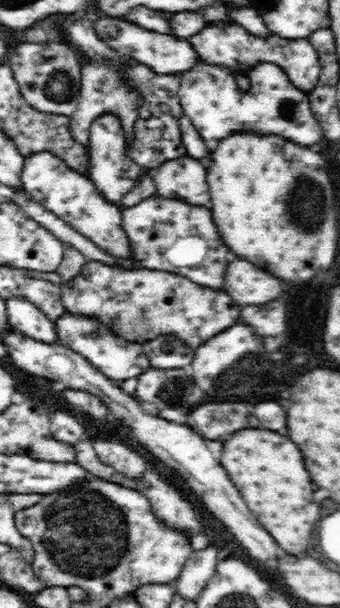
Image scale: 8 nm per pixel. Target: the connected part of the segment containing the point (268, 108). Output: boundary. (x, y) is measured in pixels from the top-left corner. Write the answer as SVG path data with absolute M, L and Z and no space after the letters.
M197 61L196 64L185 73L181 73L181 85L179 99L184 115L193 120L193 125L205 139L217 139L229 137L233 129L261 129L261 133L277 133L277 137L285 137L287 141L295 145L315 145L321 141L321 127L311 115L311 104L308 94L297 89L289 81L288 74L272 62L259 62L252 68L244 71L246 83L241 84L235 78L235 72L229 66L213 65L205 61Z

